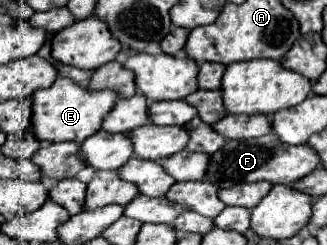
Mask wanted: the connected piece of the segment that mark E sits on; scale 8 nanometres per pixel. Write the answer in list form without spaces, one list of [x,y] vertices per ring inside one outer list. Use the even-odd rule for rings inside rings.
[[[58,78],[50,88],[36,90],[32,94],[32,132],[36,132],[40,142],[82,142],[100,130],[102,118],[110,112],[118,94],[112,90],[90,92],[76,86],[70,78]]]

